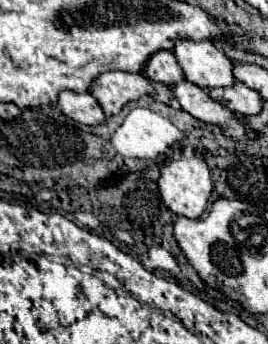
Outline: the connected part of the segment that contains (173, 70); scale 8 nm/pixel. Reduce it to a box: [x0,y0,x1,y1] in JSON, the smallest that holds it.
[144,50,184,86]

